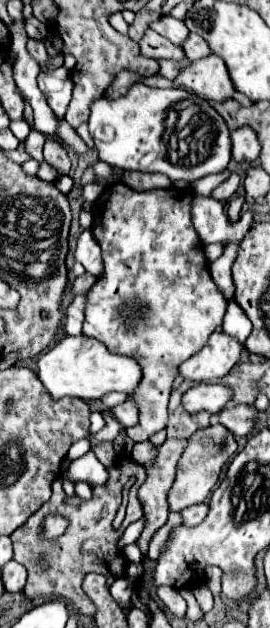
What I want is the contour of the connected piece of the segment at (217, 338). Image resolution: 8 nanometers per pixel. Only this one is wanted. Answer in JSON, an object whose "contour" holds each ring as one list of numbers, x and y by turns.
{"contour":[[213,333,209,337,209,343,199,353,181,363,179,373,187,381,217,381,223,375,227,375,235,363,239,363,241,349,243,345,235,337,227,333]]}

